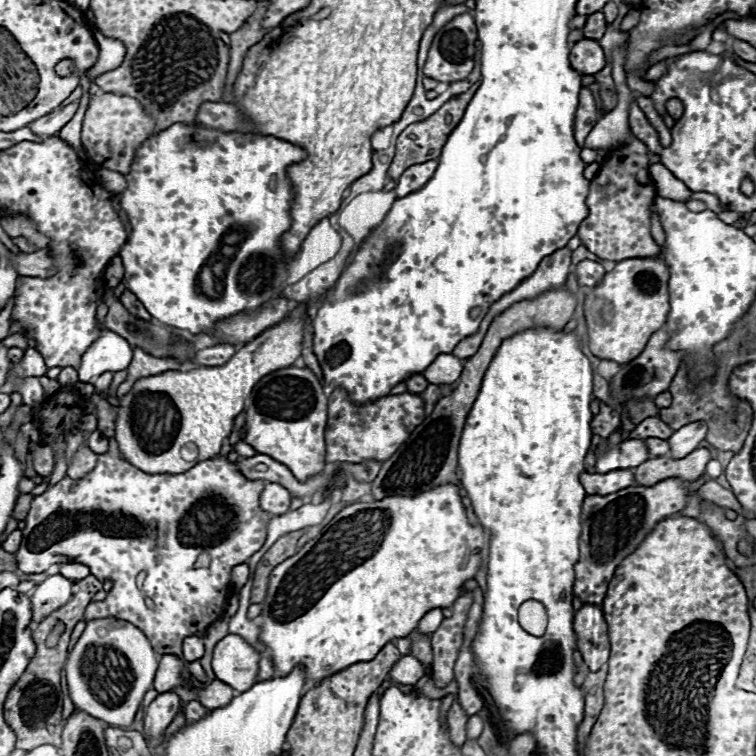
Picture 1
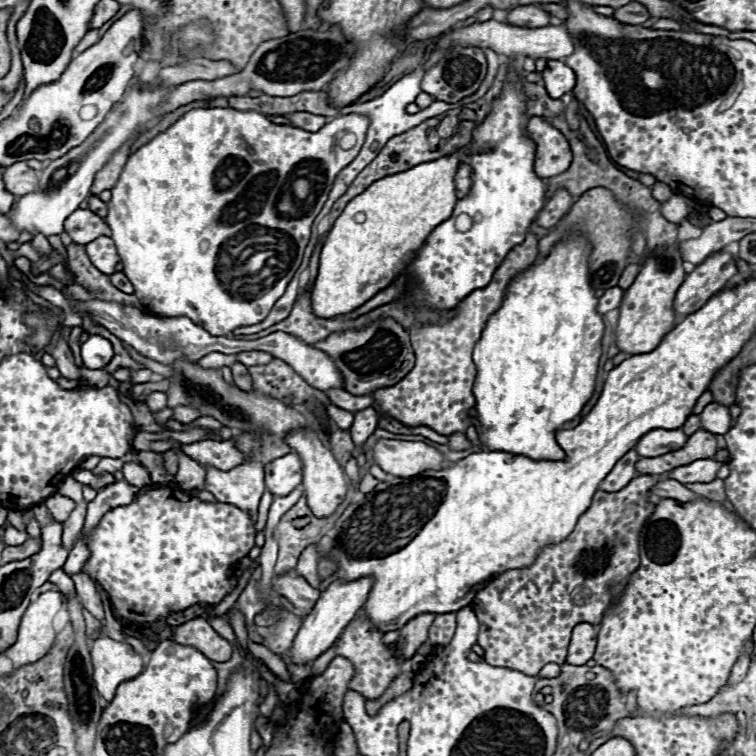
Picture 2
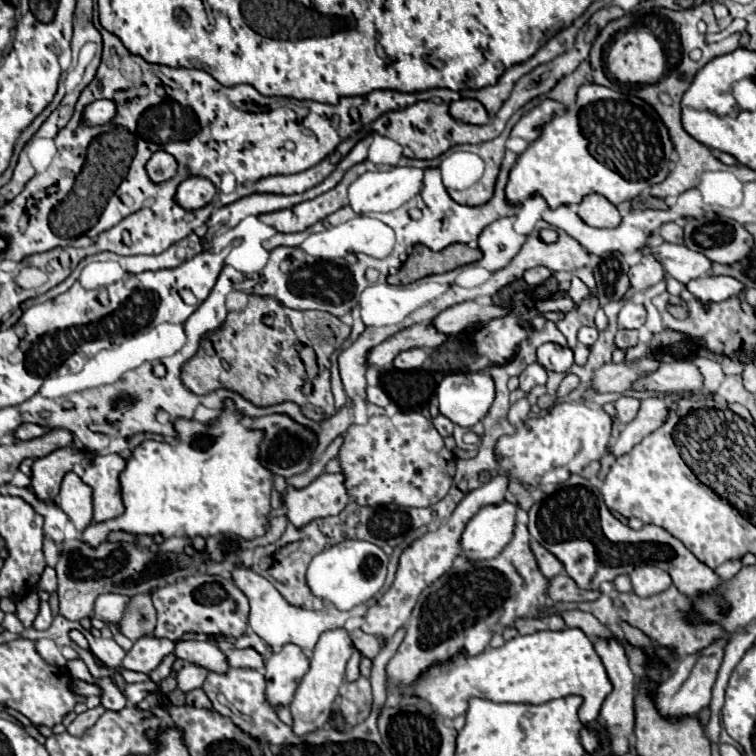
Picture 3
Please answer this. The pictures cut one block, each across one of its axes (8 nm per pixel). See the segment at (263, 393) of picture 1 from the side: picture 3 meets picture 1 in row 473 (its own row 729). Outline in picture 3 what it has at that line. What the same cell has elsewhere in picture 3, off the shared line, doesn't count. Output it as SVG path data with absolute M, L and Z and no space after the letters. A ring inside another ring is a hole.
M336 628L336 630L328 630L326 634L322 634L322 638L318 640L318 644L314 648L310 670L304 674L302 682L298 684L298 690L290 704L290 712L294 716L292 730L296 736L316 732L328 722L330 712L332 712L332 702L340 690L340 684L344 682L346 662L352 656L352 652L354 652L354 646L350 646L350 636L346 630Z

